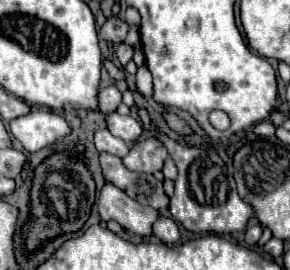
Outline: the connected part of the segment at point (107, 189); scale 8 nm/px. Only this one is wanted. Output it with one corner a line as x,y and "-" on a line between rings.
105,183
105,187
101,189
97,205
103,221
113,219
127,231
143,237
153,233
153,223
155,219
159,219
159,211
139,205
135,199
127,197
125,191
113,187
111,183

